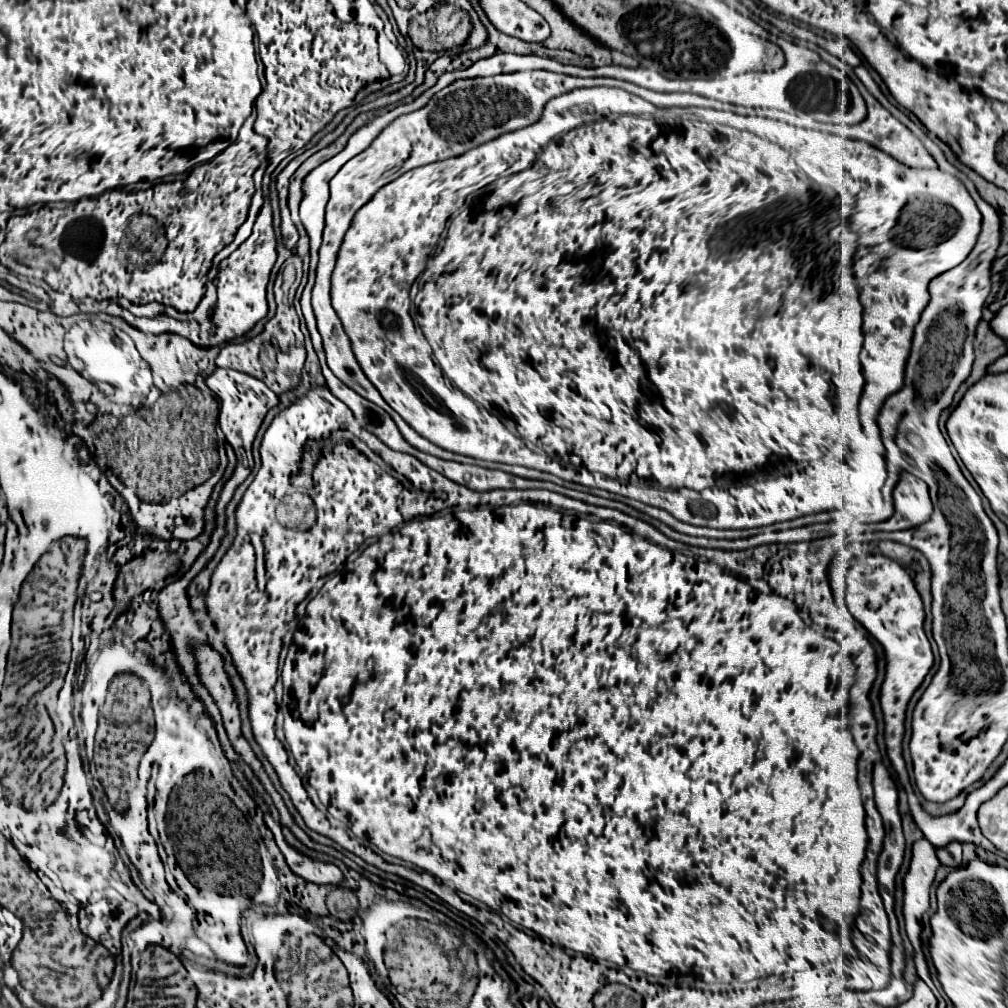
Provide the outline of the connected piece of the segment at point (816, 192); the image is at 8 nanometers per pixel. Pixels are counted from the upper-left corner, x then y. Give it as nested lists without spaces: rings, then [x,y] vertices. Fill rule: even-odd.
[[[611,87],[569,91],[551,99],[537,123],[521,131],[501,135],[489,143],[483,143],[481,147],[475,147],[473,151],[467,151],[465,155],[407,171],[393,183],[379,189],[375,197],[357,211],[339,249],[337,265],[331,275],[333,309],[337,311],[345,333],[351,339],[351,347],[355,349],[355,357],[361,369],[383,395],[383,399],[419,435],[447,451],[473,459],[547,471],[565,481],[607,489],[611,493],[661,507],[679,521],[701,527],[751,529],[811,513],[843,509],[843,489],[839,487],[839,477],[837,483],[835,475],[823,481],[815,481],[815,477],[825,477],[827,471],[833,471],[835,465],[845,463],[845,439],[857,437],[859,433],[857,403],[863,391],[859,387],[863,385],[859,383],[851,389],[835,389],[835,383],[831,383],[831,399],[827,399],[825,391],[827,373],[849,371],[843,365],[831,363],[839,355],[839,349],[831,347],[853,345],[857,361],[855,373],[859,373],[859,353],[863,347],[863,307],[859,303],[859,290],[853,273],[853,256],[859,245],[859,237],[865,231],[871,231],[871,227],[875,229],[881,225],[881,237],[877,239],[875,235],[875,245],[881,245],[881,261],[889,263],[889,275],[895,275],[895,311],[899,311],[899,325],[905,327],[909,313],[915,319],[915,315],[923,313],[927,307],[929,281],[959,265],[965,255],[969,255],[979,233],[979,209],[965,185],[957,177],[943,173],[934,159],[933,169],[909,167],[907,151],[903,153],[903,159],[895,159],[893,151],[881,151],[877,143],[853,141],[841,135],[789,125],[763,115],[735,115],[697,107],[661,109],[633,93]],[[823,196],[827,196],[827,200],[834,200],[834,207],[818,207]],[[451,215],[453,219],[449,223],[447,237],[439,241]],[[419,273],[423,273],[417,293],[417,325],[421,327],[421,333],[415,329],[409,301],[409,287],[419,277]],[[841,405],[855,405],[855,409],[847,407],[849,413],[855,411],[855,415],[837,413],[845,411]],[[501,413],[515,423],[519,435],[513,435],[509,427],[501,429]]]

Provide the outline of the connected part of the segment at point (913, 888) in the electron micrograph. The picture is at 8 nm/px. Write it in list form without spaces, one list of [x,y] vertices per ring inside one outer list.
[[[919,839],[915,841],[913,845],[913,859],[911,859],[911,867],[905,875],[905,907],[903,907],[903,915],[905,915],[905,929],[907,929],[907,937],[915,949],[915,969],[917,969],[917,975],[935,991],[935,985],[929,977],[929,967],[925,963],[925,957],[923,957],[923,951],[921,951],[921,941],[919,941],[919,935],[921,935],[921,917],[923,913],[929,909],[929,889],[931,889],[931,883],[935,879],[935,873],[937,869],[941,867],[941,861],[937,857],[937,847],[933,847],[927,839]]]

